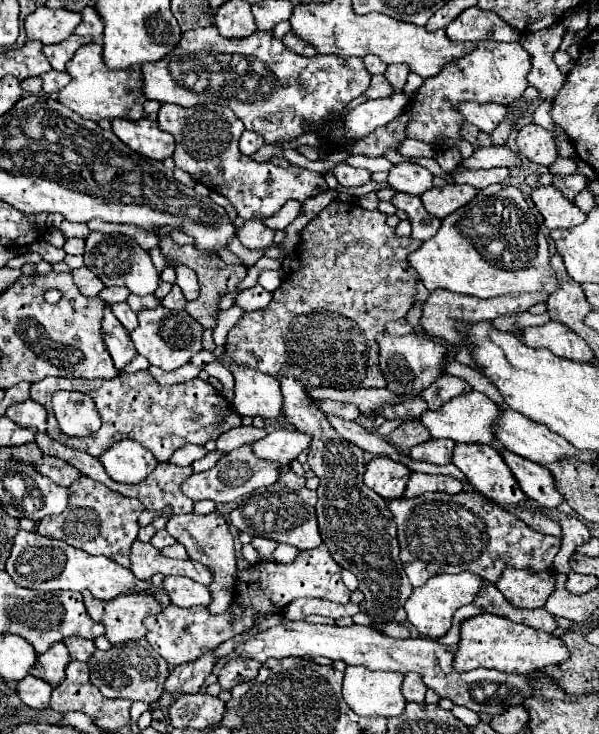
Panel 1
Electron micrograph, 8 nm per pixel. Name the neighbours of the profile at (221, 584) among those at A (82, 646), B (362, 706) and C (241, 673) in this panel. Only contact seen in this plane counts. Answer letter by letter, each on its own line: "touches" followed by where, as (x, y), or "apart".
A: apart
B: apart
C: apart

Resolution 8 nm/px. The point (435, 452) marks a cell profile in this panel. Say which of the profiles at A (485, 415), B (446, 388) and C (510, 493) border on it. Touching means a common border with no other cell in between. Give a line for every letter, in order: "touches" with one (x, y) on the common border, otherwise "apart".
A: touches (444, 438)
B: apart
C: touches (452, 452)

